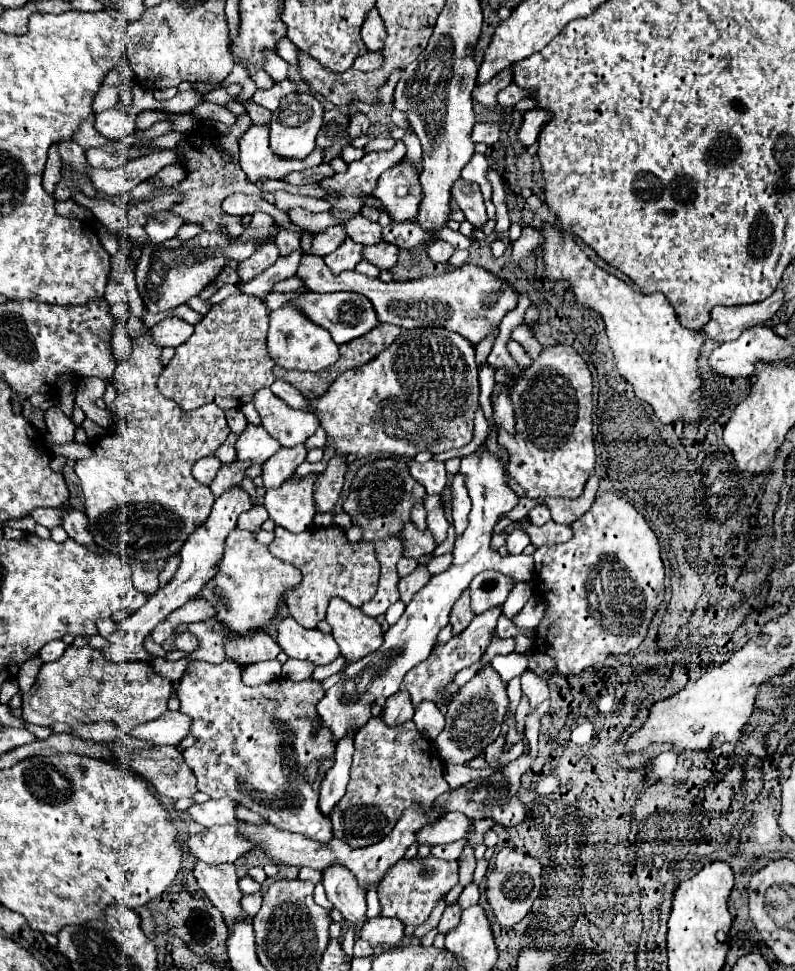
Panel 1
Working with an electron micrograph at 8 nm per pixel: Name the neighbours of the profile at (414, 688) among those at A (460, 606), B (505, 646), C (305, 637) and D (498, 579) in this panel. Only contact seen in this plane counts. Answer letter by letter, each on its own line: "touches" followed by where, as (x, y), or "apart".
A: touches (466, 628)
B: touches (486, 648)
C: apart
D: touches (489, 609)

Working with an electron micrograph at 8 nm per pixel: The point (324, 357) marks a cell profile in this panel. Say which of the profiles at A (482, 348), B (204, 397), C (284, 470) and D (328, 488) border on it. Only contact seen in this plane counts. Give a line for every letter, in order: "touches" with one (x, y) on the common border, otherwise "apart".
A: apart
B: touches (266, 340)
C: apart
D: apart

